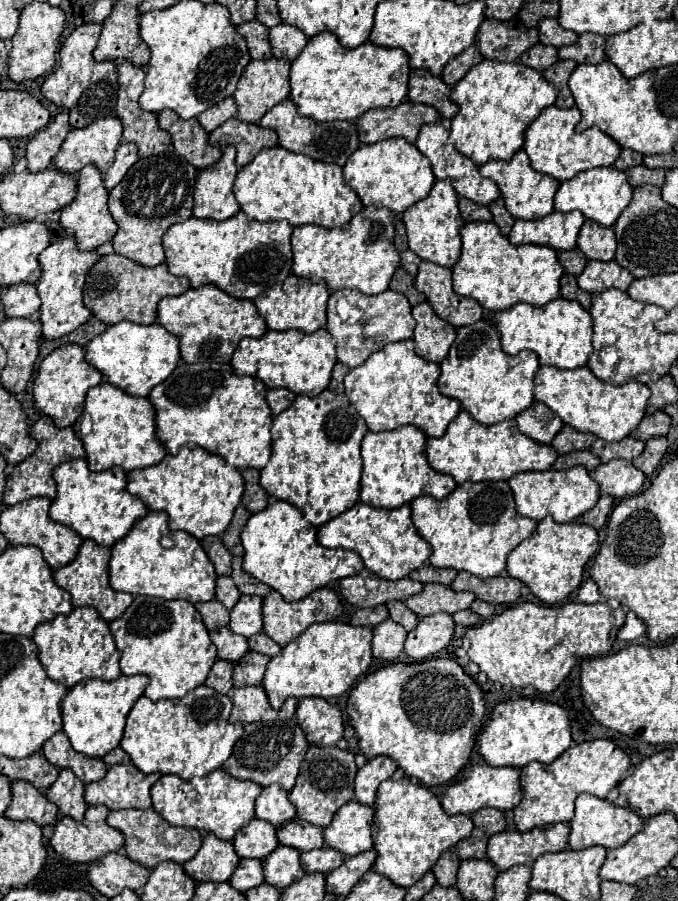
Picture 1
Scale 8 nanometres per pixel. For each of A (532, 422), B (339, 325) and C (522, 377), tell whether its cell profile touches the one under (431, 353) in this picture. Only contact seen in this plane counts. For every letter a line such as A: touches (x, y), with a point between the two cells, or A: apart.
A: apart
B: touches (414, 320)
C: touches (450, 347)

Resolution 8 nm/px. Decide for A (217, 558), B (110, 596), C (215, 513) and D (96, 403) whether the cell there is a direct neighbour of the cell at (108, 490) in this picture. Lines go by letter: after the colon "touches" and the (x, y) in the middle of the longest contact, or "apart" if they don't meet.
A: apart
B: touches (96, 543)
C: touches (134, 495)
D: touches (104, 469)

